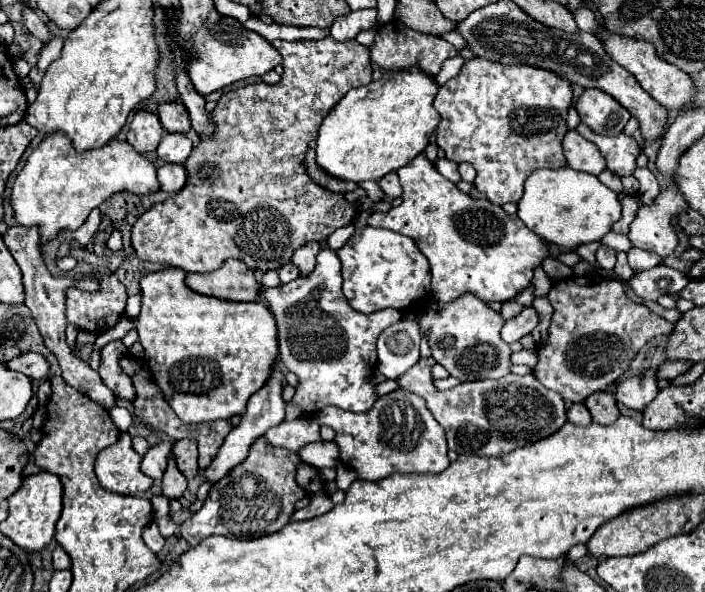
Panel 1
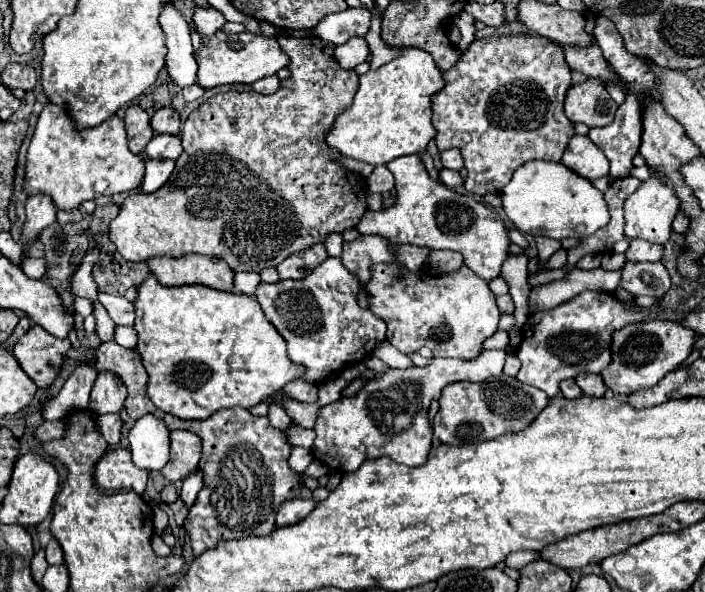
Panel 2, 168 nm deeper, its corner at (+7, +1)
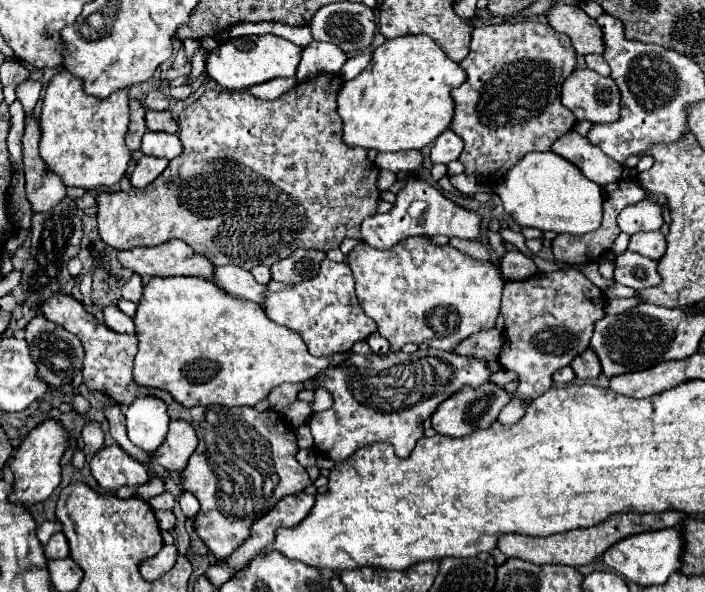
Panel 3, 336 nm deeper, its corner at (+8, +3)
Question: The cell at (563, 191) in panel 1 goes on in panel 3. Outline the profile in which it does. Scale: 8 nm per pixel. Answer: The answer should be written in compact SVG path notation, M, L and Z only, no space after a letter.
M529 152L503 176L493 192L519 226L539 228L541 232L553 230L557 234L587 234L601 224L601 186L587 180L575 164L569 164L555 152Z

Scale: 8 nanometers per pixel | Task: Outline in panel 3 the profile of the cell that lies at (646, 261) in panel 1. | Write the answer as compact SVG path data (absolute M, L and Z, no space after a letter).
M659 230L633 234L631 242L629 242L629 250L637 252L641 256L647 256L651 260L659 260L665 252L665 236Z

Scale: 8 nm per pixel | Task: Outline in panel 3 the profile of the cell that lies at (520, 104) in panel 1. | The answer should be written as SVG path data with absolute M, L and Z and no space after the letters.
M535 20L489 24L473 30L469 54L461 62L463 70L467 72L467 80L451 94L455 100L455 118L451 122L451 130L457 132L465 142L459 156L465 166L465 174L473 174L483 184L491 186L525 154L535 150L551 150L551 144L575 126L577 120L573 112L569 112L559 98L563 80L575 70L575 56L575 48L565 34Z

